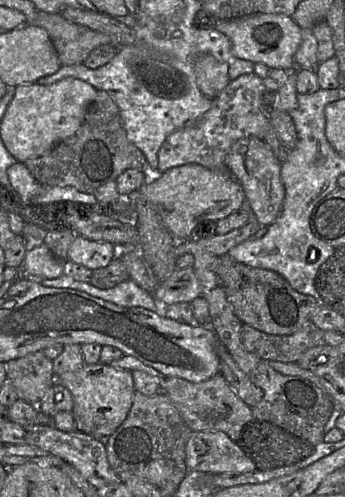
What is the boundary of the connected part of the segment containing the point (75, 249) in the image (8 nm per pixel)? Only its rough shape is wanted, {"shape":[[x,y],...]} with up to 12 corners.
{"shape":[[76,235],[67,260],[90,270],[106,267],[119,252],[109,242]]}

